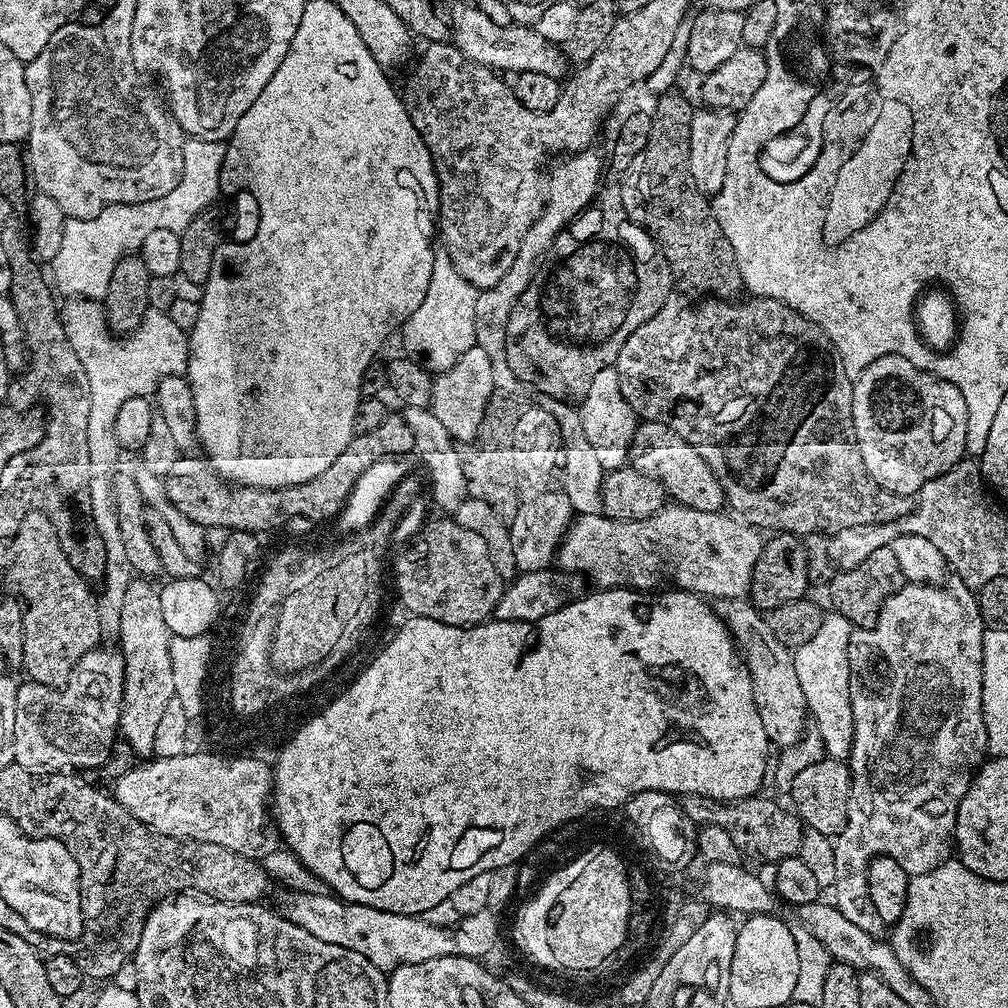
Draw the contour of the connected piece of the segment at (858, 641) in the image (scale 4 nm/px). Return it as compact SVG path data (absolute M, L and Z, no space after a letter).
M958 578L949 579L943 586L935 584L905 583L902 590L898 590L886 602L880 611L880 617L875 624L853 631L848 643L848 661L850 662L850 710L854 710L854 738L850 745L852 760L852 789L848 791L846 805L846 819L843 828L839 829L832 849L834 850L834 882L830 892L834 894L834 903L838 910L842 910L842 918L854 922L866 934L883 937L886 926L874 907L870 898L870 882L868 881L868 867L875 856L893 856L900 861L909 877L926 874L926 870L934 870L934 866L945 863L954 848L956 834L956 815L958 806L970 786L976 769L984 763L988 752L988 735L986 722L982 710L982 642L986 631L986 621L980 614L980 602L977 593L967 588Z

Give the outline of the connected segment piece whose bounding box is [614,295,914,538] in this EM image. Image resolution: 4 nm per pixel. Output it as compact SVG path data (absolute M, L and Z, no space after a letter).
M749 295L748 300L745 298L736 298L729 302L724 298L712 298L707 302L709 304L700 304L697 308L691 308L688 304L683 304L677 298L669 298L662 306L662 310L658 310L658 314L654 314L654 318L650 318L646 322L642 322L642 326L638 326L638 330L634 330L634 334L630 334L630 338L626 338L626 346L622 346L622 350L616 356L615 370L620 379L620 392L624 396L624 401L632 407L632 411L636 413L641 421L657 420L666 426L670 426L670 430L674 430L674 434L678 434L682 438L686 438L686 442L693 444L702 454L702 458L711 468L716 469L716 477L720 479L720 485L724 491L724 499L727 507L744 523L752 525L757 530L765 530L769 528L769 533L779 534L781 532L793 532L795 536L807 538L813 534L835 534L841 532L843 528L853 528L854 526L870 526L871 524L881 524L882 522L891 522L892 520L900 520L912 511L914 504L907 496L900 496L897 492L886 490L882 486L878 486L878 482L874 482L874 478L870 478L870 474L866 470L866 462L862 462L862 454L860 447L856 444L856 433L854 432L854 414L852 413L852 385L853 377L846 374L844 360L836 349L836 344L830 342L830 338L823 332L819 323L815 320L806 318L789 304L784 304L775 296L753 296Z

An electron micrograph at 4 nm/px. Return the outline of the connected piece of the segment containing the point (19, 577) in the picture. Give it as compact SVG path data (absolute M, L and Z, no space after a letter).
M40 511L26 514L10 539L10 546L12 557L8 560L8 580L12 583L11 591L22 601L24 609L22 668L28 671L27 679L31 683L45 684L48 688L63 688L76 663L101 643L100 608L96 605L96 596L88 589L91 588L89 581L80 576L74 566L70 566L70 558L66 558L62 542L58 542L54 525L46 514Z

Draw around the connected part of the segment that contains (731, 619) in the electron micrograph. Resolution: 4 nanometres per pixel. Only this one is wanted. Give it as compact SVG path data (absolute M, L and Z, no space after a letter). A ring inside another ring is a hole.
M717 599L714 611L731 632L732 642L744 661L744 667L752 675L752 693L756 698L758 718L762 718L762 730L766 730L769 741L777 749L794 746L809 727L810 711L794 670L793 649L782 646L782 642L774 638L774 630L770 630L765 613L747 599Z

